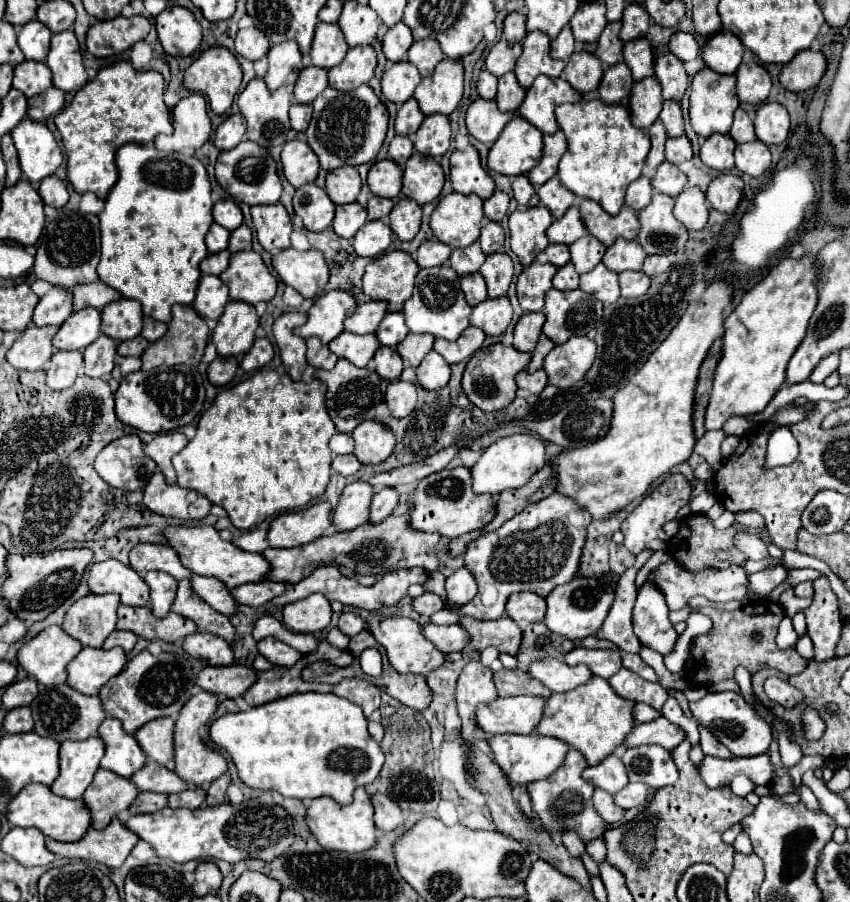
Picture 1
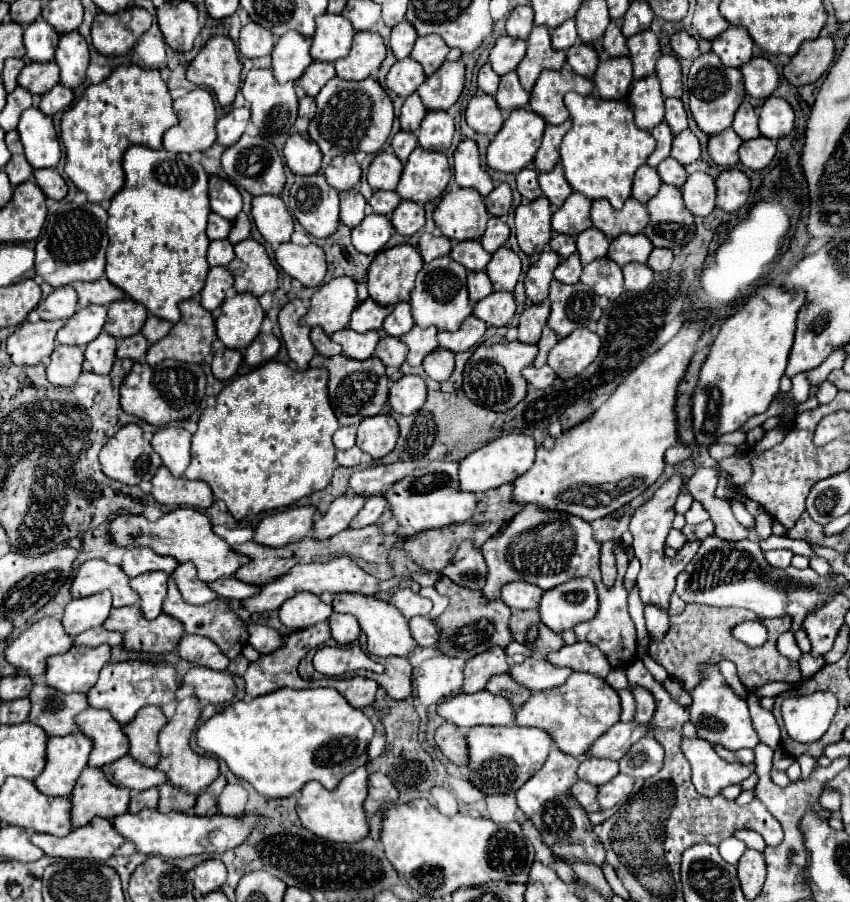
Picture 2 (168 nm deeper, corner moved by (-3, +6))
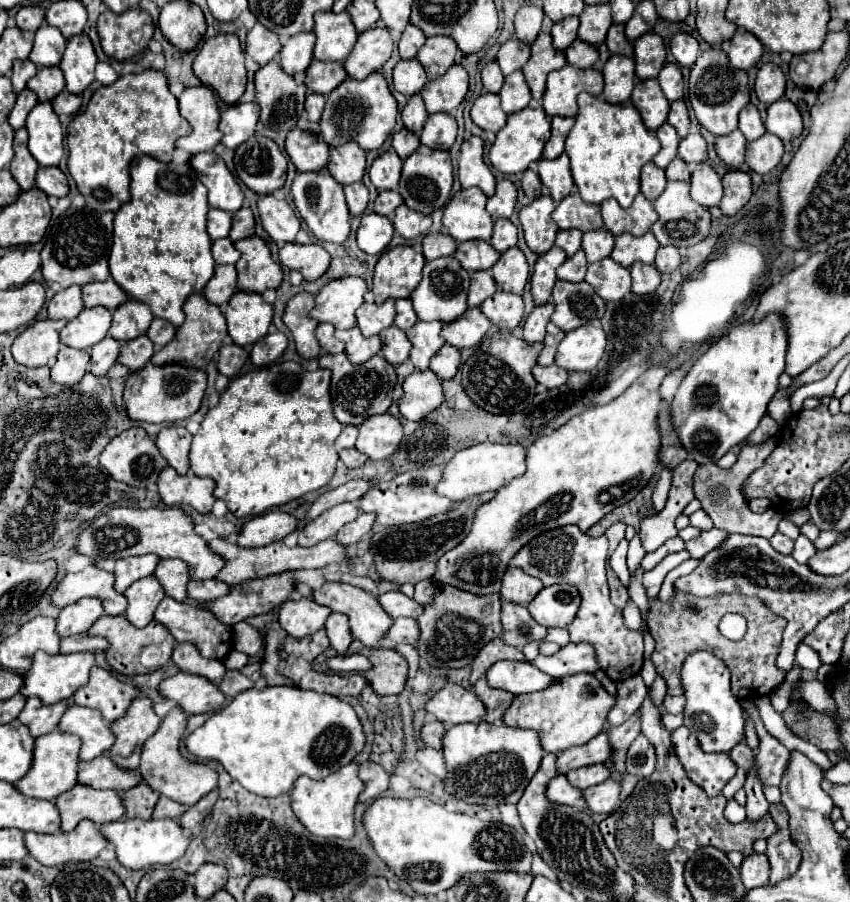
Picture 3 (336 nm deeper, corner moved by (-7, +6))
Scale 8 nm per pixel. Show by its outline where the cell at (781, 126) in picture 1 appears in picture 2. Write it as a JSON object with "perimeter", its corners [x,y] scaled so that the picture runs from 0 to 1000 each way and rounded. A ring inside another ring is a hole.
{"perimeter":[[[905,108],[893,125],[893,145],[895,150],[914,156],[933,143],[933,121],[919,108]]]}

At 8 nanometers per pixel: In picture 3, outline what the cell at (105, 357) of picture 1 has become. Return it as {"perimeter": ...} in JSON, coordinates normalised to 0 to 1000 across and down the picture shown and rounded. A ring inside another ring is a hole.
{"perimeter":[[[126,374],[121,376],[121,380],[114,380],[107,387],[107,414],[109,416],[124,416],[128,411],[128,407],[138,400],[140,394],[140,378]]]}

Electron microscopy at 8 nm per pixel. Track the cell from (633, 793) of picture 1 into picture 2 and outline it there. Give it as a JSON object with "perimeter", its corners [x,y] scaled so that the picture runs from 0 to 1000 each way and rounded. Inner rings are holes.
{"perimeter":[[[726,859],[724,864],[719,864],[709,873],[705,873],[705,890],[707,890],[707,895],[716,897],[716,895],[724,895],[726,890],[735,890],[742,881],[747,881],[745,870],[747,870],[747,866],[742,861]]]}

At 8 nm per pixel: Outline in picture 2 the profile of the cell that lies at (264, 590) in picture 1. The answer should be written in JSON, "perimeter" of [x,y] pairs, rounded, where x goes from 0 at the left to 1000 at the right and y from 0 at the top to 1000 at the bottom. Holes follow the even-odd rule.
{"perimeter":[[[262,640],[262,642],[255,642],[253,646],[246,646],[246,651],[258,660],[258,662],[265,662],[265,664],[293,664],[298,660],[305,657],[305,649],[298,649],[298,646],[286,646],[276,640]]]}

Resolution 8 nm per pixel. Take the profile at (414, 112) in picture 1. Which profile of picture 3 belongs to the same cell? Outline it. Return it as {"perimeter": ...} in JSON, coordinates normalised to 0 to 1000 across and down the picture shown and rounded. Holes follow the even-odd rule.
{"perimeter":[[[486,105],[486,108],[479,112],[476,121],[472,123],[472,132],[474,132],[476,141],[479,141],[481,145],[486,145],[488,150],[495,147],[502,130],[505,130],[505,125],[502,125],[502,121],[500,121],[500,116],[498,116],[495,105]]]}

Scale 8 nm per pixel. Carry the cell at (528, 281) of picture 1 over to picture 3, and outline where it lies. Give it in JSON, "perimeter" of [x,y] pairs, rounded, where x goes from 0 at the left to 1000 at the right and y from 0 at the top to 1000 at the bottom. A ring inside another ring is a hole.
{"perimeter":[[[648,274],[648,278],[634,283],[627,305],[625,305],[625,325],[629,338],[641,338],[648,331],[651,316],[655,312],[653,298],[665,289],[665,278],[658,274]]]}

